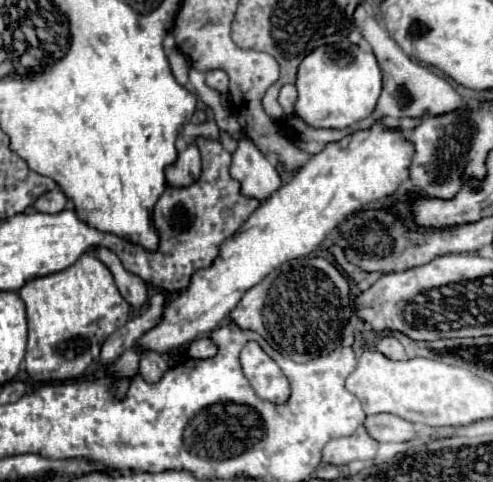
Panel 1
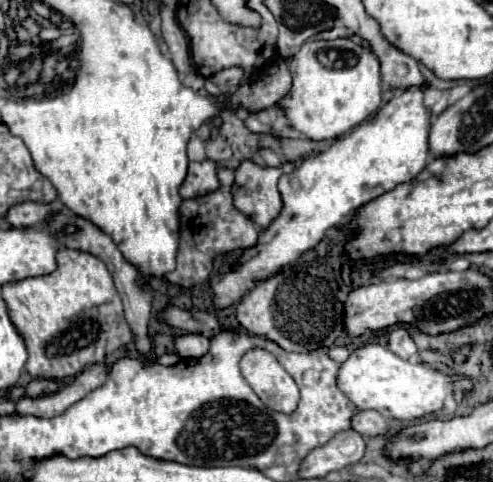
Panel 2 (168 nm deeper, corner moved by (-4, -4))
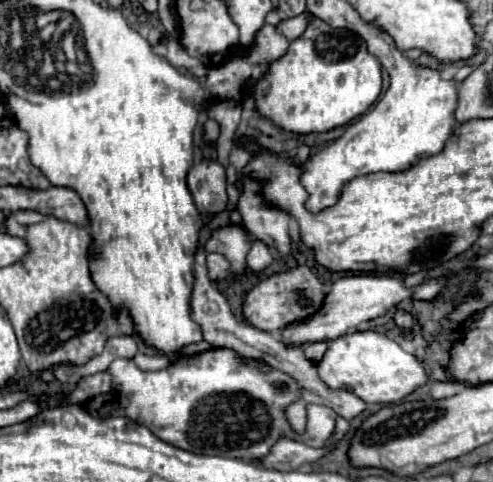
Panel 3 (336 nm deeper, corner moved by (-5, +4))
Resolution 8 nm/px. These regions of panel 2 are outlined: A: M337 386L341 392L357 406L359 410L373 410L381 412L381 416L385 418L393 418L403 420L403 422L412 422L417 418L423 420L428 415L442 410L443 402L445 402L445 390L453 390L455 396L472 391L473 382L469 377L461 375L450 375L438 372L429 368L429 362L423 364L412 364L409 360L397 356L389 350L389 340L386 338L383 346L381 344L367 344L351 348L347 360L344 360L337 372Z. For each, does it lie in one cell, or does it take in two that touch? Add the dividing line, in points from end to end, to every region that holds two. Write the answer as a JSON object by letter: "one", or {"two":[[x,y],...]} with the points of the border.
{"A":"one"}

